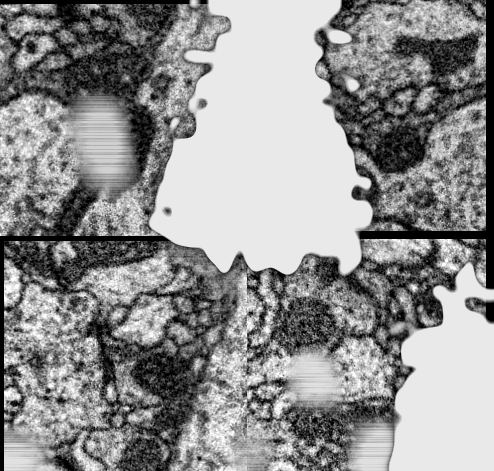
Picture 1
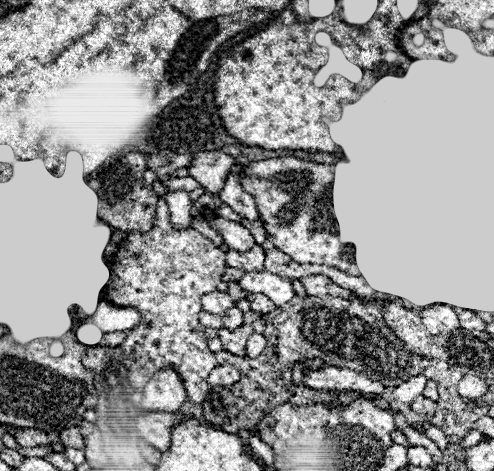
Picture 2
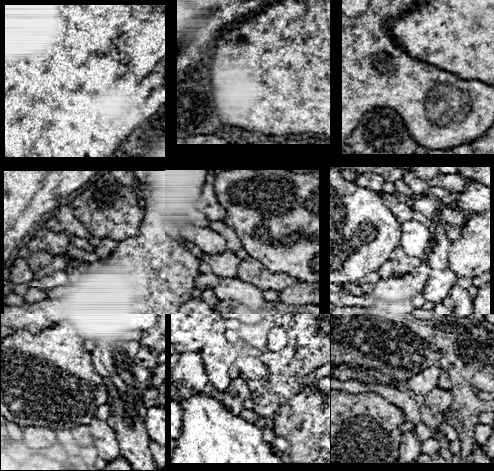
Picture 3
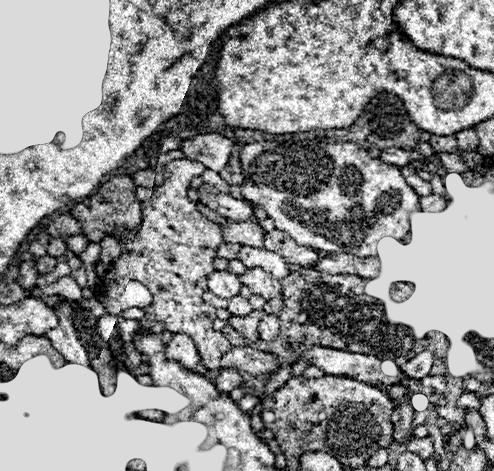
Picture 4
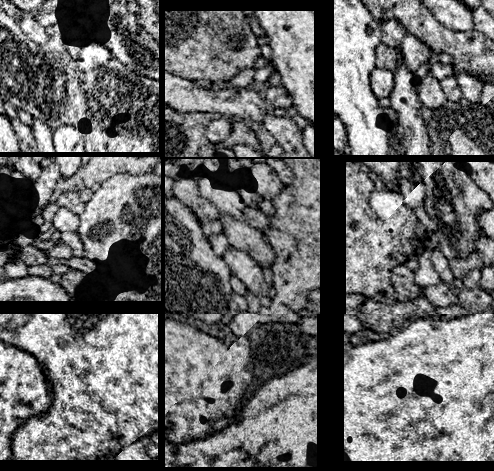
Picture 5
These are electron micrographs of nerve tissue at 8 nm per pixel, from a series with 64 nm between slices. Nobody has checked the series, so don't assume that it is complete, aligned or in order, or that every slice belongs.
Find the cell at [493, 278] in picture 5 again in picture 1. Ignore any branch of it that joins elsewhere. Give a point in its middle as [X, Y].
[182, 334]

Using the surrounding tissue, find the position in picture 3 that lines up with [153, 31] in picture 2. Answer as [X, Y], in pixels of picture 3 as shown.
[145, 33]

